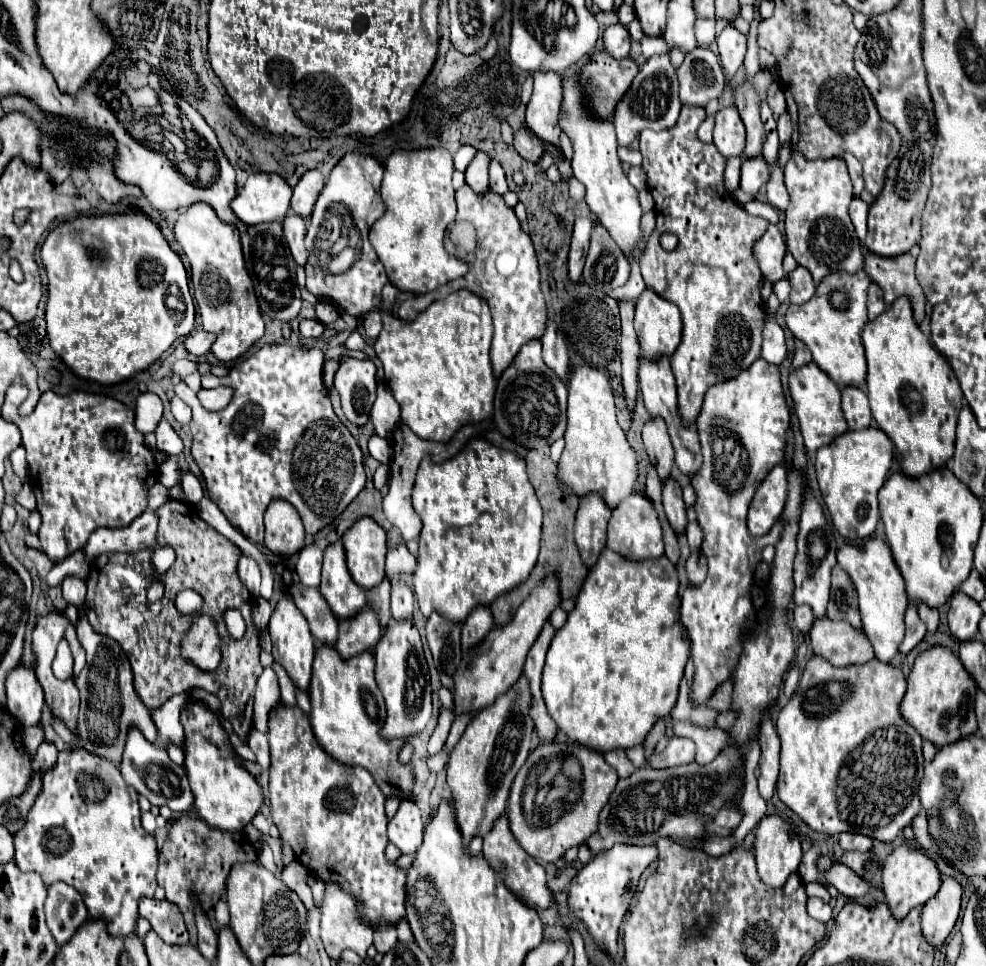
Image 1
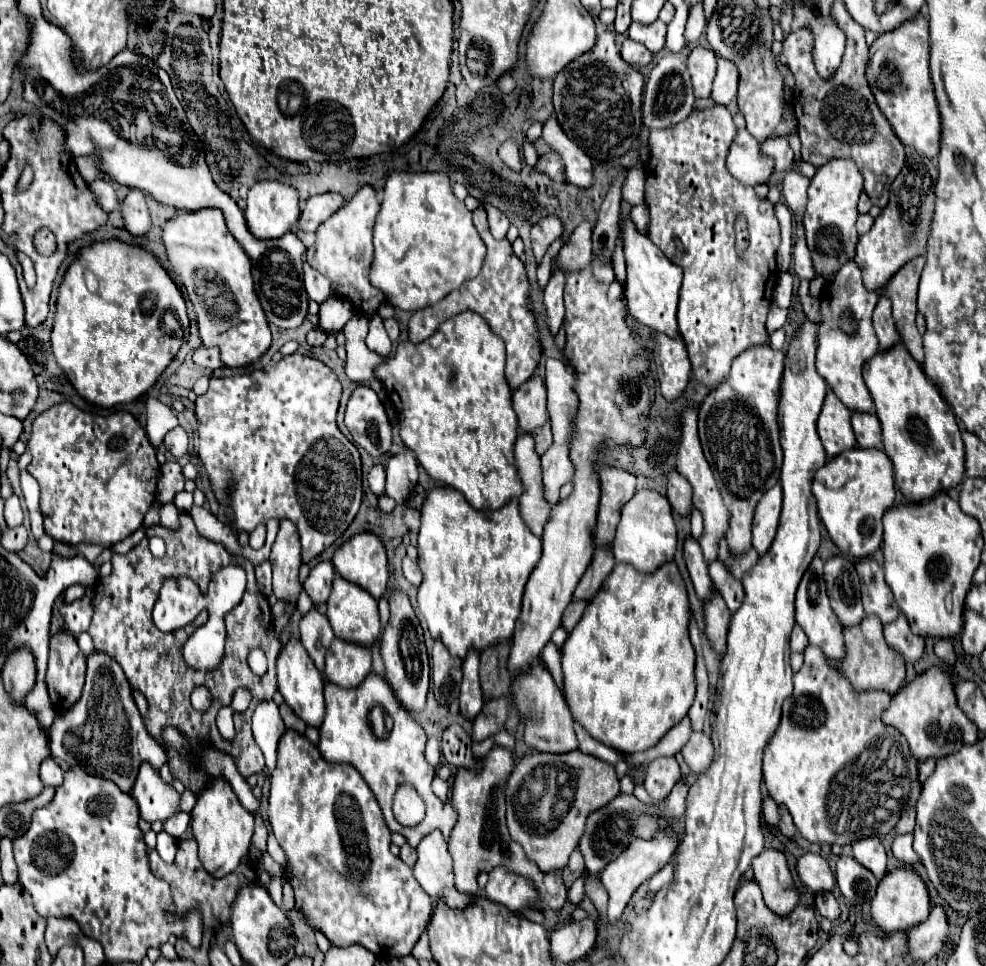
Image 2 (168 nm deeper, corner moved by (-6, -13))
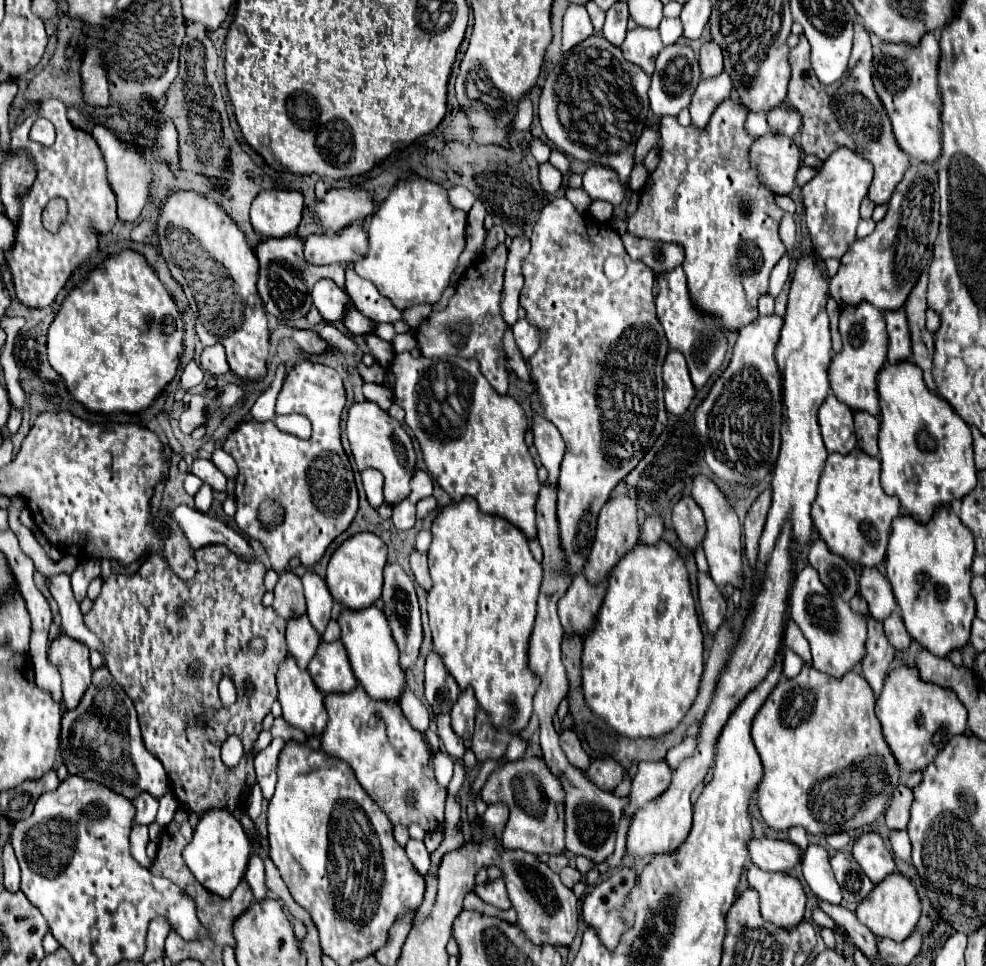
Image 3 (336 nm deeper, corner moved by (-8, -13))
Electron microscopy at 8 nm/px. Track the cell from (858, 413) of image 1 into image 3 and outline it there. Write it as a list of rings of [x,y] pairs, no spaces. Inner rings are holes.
[[[854,412],[854,424],[856,424],[856,436],[858,436],[858,446],[870,456],[878,456],[878,430],[880,430],[880,420],[868,412]]]

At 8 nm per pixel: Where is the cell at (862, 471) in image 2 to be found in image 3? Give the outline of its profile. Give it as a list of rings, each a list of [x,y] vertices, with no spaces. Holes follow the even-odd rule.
[[[854,448],[850,454],[830,454],[824,472],[818,482],[818,496],[812,504],[812,520],[820,538],[828,544],[832,552],[838,552],[846,560],[858,562],[862,566],[878,566],[886,554],[888,534],[892,520],[900,514],[900,504],[896,496],[888,496],[880,486],[880,460],[866,456],[866,452]]]

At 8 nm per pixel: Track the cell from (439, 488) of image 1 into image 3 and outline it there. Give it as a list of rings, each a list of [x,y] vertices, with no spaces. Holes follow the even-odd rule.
[[[464,496],[458,502],[450,502],[434,518],[432,544],[428,550],[428,564],[432,576],[432,588],[428,592],[428,618],[434,640],[434,650],[444,658],[446,668],[456,678],[460,690],[472,686],[478,704],[492,716],[496,728],[506,726],[512,730],[514,738],[502,758],[502,762],[512,762],[522,758],[526,744],[518,738],[520,730],[528,724],[532,716],[532,696],[538,688],[538,678],[532,676],[528,668],[528,640],[532,624],[536,618],[536,600],[542,580],[542,566],[534,560],[528,538],[516,526],[512,526],[502,516],[480,514],[474,498]]]

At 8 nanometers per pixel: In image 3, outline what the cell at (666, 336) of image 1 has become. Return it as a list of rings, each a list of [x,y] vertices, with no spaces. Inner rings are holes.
[[[670,350],[664,366],[662,366],[662,374],[664,374],[664,402],[666,402],[666,410],[672,414],[684,414],[686,408],[690,406],[696,390],[694,384],[690,380],[690,372],[686,366],[686,360],[682,356],[680,350]]]

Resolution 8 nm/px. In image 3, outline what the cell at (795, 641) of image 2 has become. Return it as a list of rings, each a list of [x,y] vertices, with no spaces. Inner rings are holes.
[[[790,622],[788,630],[786,630],[786,648],[794,650],[804,662],[810,662],[810,648],[808,648],[808,640],[804,638],[802,630],[798,628],[798,624]]]

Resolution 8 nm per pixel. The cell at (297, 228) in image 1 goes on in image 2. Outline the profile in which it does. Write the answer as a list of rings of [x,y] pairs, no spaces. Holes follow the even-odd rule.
[[[304,262],[304,286],[306,286],[310,300],[314,300],[318,304],[324,304],[332,296],[330,280],[324,274],[310,268],[310,264],[306,264],[306,262]]]

